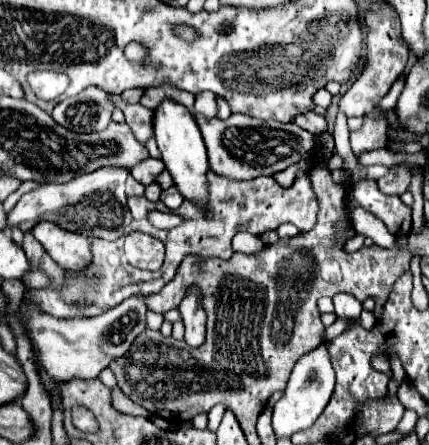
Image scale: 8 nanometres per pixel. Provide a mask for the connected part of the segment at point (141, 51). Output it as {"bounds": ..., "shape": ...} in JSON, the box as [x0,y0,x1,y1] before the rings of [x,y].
{"bounds":[125,42,147,60],"shape":[[[129,42],[125,46],[125,56],[129,60],[144,60],[147,55],[147,49],[139,42]]]}

